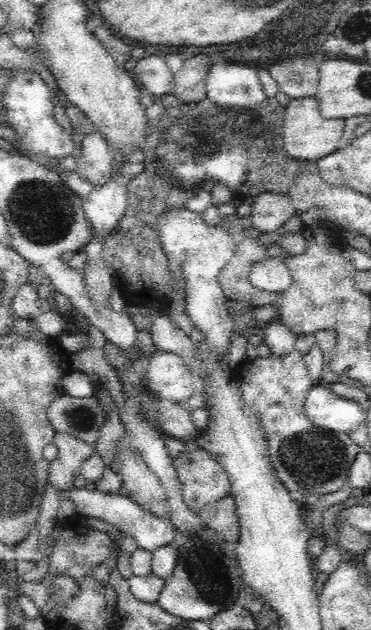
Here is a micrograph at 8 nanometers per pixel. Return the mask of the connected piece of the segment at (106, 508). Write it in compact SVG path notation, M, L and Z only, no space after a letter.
M77 489L69 490L69 499L73 501L77 512L103 519L107 523L117 527L123 537L132 537L139 548L147 551L155 551L162 545L167 545L177 539L177 529L169 517L157 517L151 512L145 511L139 504L132 501L129 496L123 497L119 493L101 493L97 489Z

